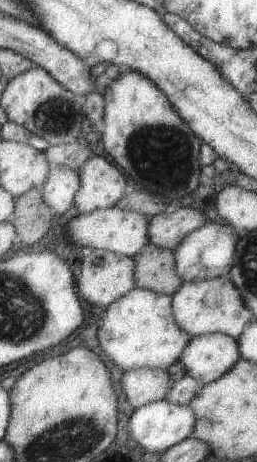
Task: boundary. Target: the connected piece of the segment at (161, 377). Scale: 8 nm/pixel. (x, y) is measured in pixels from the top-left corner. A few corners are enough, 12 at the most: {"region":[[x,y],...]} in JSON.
{"region":[[166,370],[126,371],[122,390],[135,409],[162,401],[173,383]]}

